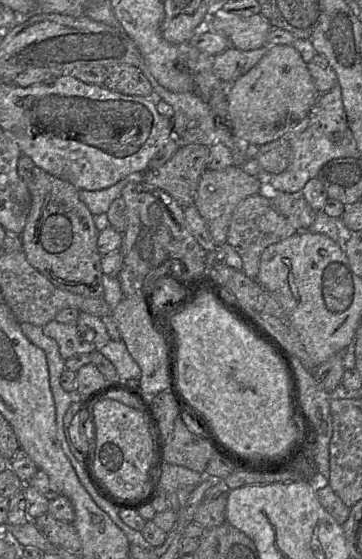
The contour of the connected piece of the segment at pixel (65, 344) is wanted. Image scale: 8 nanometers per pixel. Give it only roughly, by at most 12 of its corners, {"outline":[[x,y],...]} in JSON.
{"outline":[[52,320],[43,332],[57,342],[64,360],[97,350],[95,331]]}

